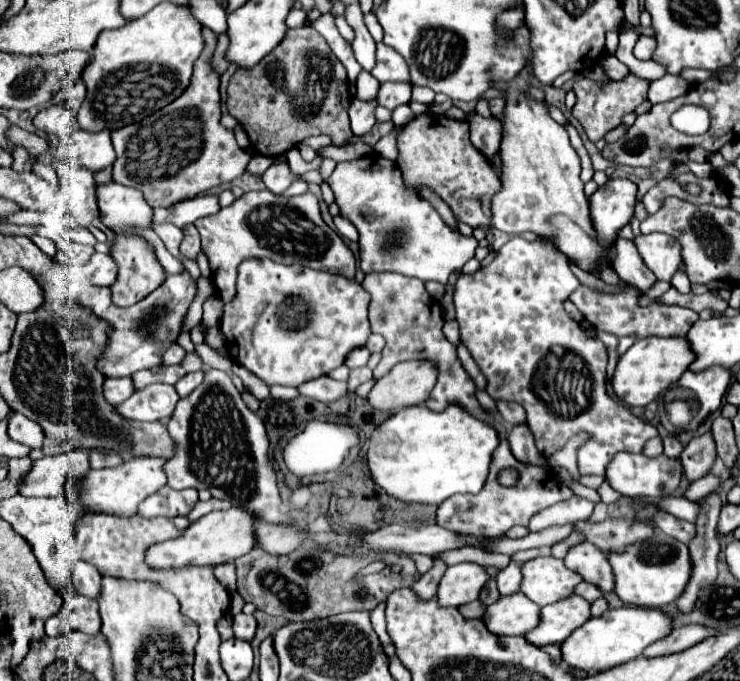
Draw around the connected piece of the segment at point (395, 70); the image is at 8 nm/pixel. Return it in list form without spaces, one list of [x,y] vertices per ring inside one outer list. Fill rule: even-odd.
[[[376,43],[376,65],[370,71],[380,83],[384,81],[410,81],[406,61],[388,45]]]

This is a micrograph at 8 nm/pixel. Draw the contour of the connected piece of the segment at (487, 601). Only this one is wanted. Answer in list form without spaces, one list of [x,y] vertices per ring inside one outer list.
[[[490,579],[490,581],[486,581],[486,585],[482,587],[482,591],[480,591],[480,597],[478,597],[484,605],[492,605],[494,601],[498,601],[500,599],[500,593],[496,593],[496,583],[494,583],[494,579]]]

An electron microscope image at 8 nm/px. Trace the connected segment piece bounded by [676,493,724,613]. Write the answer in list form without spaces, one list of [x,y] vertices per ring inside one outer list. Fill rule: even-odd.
[[[708,493],[704,499],[698,501],[698,505],[700,505],[700,513],[696,519],[696,535],[694,539],[688,541],[692,575],[690,575],[690,581],[686,583],[684,593],[676,601],[680,611],[684,613],[688,613],[688,609],[692,609],[692,605],[696,603],[700,587],[712,583],[718,575],[716,563],[718,563],[720,543],[716,533],[716,521],[724,503],[718,493]]]

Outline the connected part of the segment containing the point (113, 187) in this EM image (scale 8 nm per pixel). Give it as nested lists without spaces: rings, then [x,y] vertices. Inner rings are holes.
[[[114,181],[96,185],[96,203],[102,223],[118,235],[136,233],[132,225],[152,223],[152,207],[138,189],[128,189]]]

